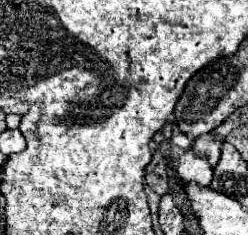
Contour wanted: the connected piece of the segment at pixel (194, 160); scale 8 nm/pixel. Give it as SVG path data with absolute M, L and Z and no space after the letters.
M186 148L184 154L180 156L180 162L178 162L178 176L184 184L190 184L190 182L196 182L198 186L210 186L212 182L212 164L208 162L208 158L200 156L200 154L194 154L194 148Z

